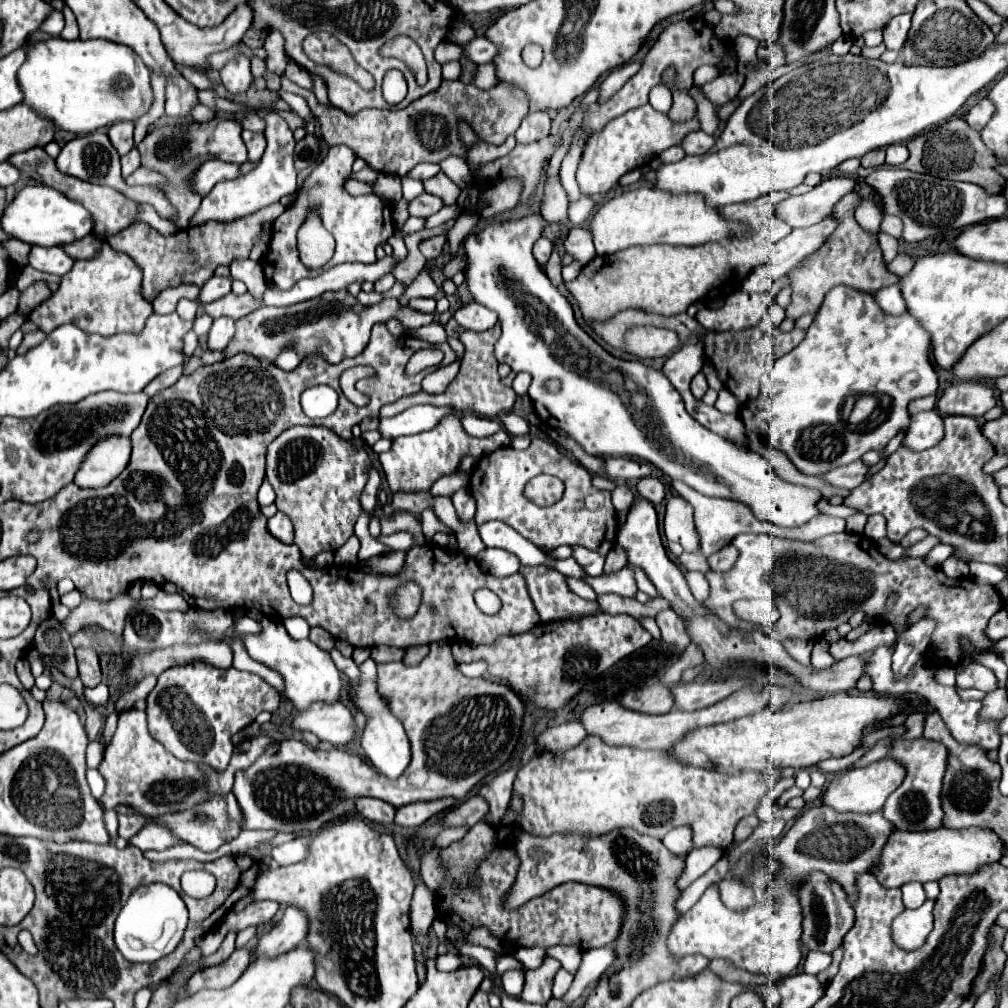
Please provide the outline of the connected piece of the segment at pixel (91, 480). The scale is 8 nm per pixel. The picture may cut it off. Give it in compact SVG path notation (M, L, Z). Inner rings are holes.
M103 436L83 458L79 472L75 474L75 484L79 488L107 486L113 478L117 478L125 470L129 456L131 456L129 436Z

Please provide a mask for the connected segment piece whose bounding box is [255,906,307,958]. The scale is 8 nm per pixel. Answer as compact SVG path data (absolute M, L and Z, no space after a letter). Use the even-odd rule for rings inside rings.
M289 906L283 918L273 926L271 932L259 936L255 958L259 956L279 956L281 952L289 952L297 944L307 938L307 914L299 908Z

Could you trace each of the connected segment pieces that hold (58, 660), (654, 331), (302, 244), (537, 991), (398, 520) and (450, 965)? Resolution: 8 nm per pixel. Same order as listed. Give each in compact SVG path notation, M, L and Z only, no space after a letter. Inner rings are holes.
M53 616L39 626L35 634L35 648L41 656L49 656L51 664L61 668L69 678L77 676L75 648L69 642L69 634Z
M639 326L631 328L625 336L625 350L637 358L657 358L669 356L679 348L679 334L665 328L655 326Z
M313 208L299 228L299 258L309 268L321 268L333 256L335 240L323 228L319 210Z
M545 958L537 970L525 972L525 988L521 992L521 1000L545 1004L551 998L551 984L555 972L561 968L559 960Z
M399 512L391 518L381 518L381 534L388 536L393 532L399 532L399 530L407 530L407 532L413 532L415 536L421 534L421 522L409 514L409 512Z
M445 954L436 957L438 970L450 972L463 966L463 962L459 954Z

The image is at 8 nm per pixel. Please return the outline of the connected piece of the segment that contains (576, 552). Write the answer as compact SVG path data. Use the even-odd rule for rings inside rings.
M573 546L573 558L581 564L581 568L589 576L601 576L601 570L603 570L603 564L605 564L605 556L601 556L599 552L587 550L583 546Z

